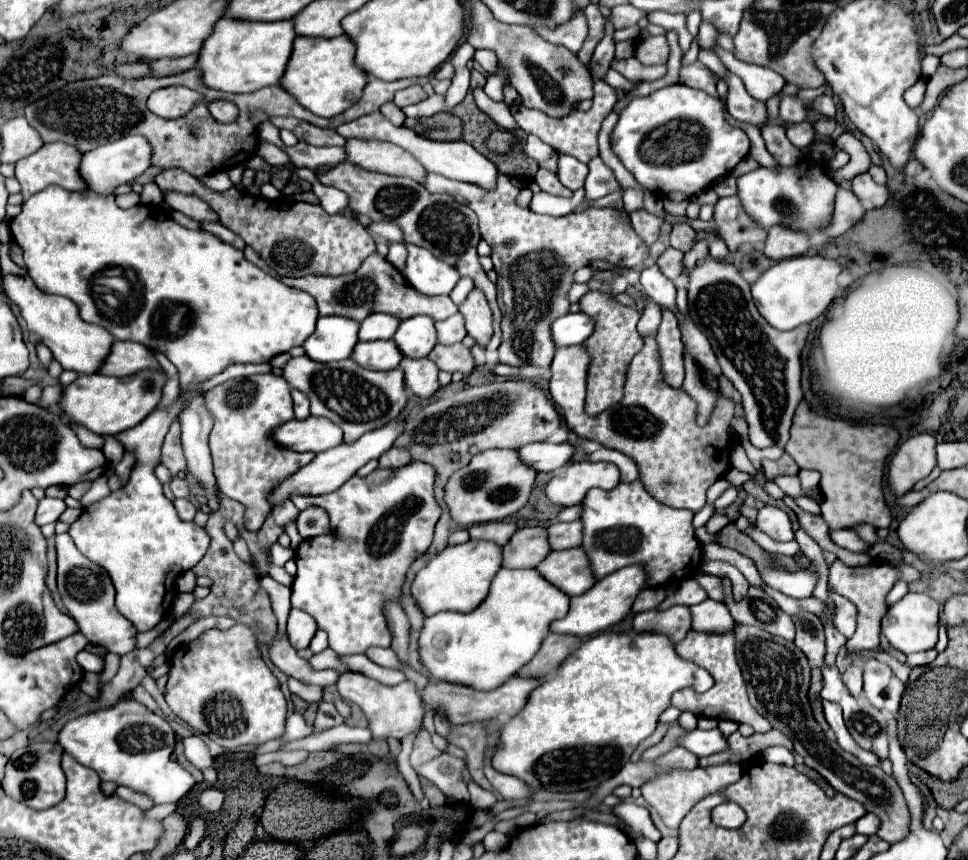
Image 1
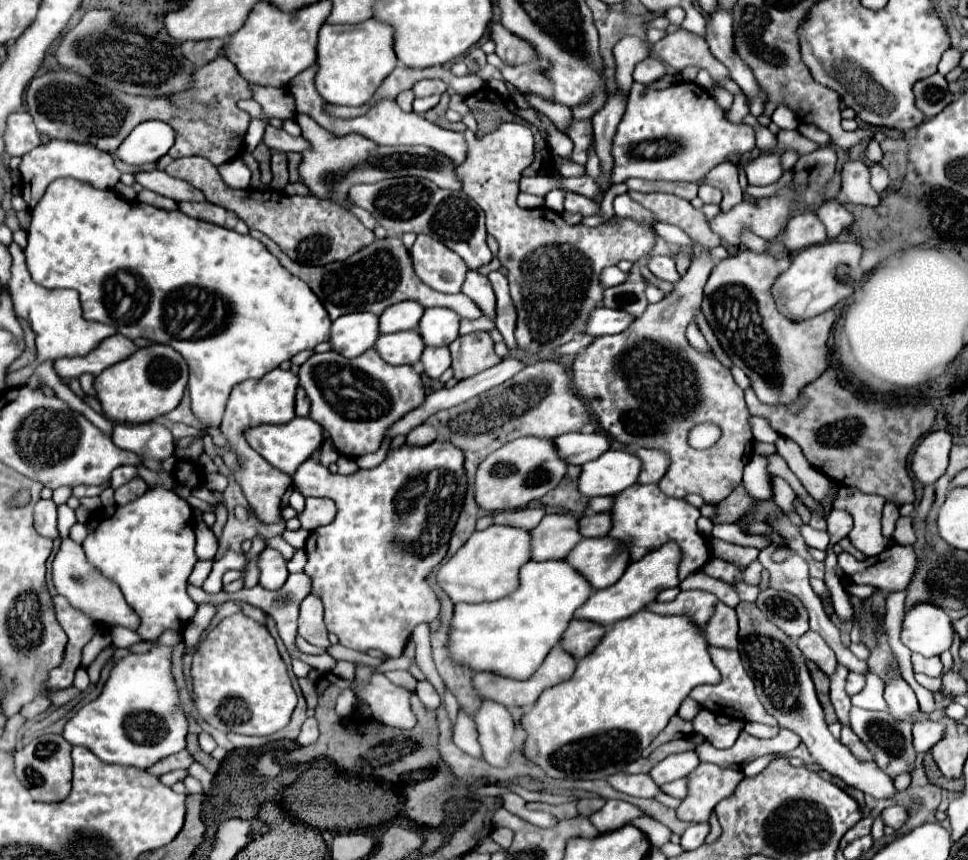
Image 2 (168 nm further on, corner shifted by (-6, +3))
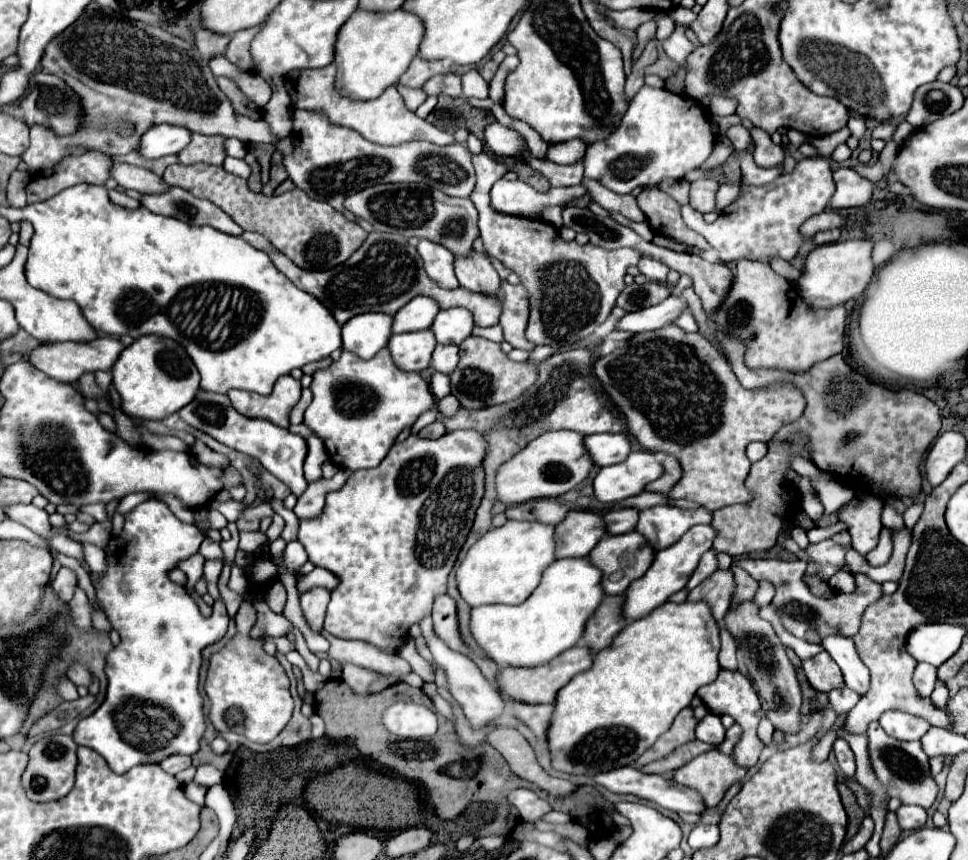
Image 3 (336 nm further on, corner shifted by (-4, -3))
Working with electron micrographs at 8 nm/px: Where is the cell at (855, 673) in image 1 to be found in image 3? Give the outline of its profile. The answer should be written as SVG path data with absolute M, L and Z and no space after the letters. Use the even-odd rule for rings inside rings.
M841 687L841 689L833 689L829 691L829 703L831 703L831 709L841 715L843 711L849 711L853 705L857 705L859 701L859 695L849 689L849 687Z

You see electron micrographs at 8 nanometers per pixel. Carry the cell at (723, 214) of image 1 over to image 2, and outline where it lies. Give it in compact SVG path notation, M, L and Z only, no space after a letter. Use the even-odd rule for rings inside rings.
M719 163L715 169L711 169L711 173L707 173L705 183L721 189L721 193L723 193L721 211L729 211L733 205L743 201L743 189L739 183L739 169L733 163Z

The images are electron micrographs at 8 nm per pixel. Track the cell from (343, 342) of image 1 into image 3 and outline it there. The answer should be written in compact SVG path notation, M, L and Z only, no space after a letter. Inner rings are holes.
M365 313L365 315L357 315L353 319L349 319L343 329L341 329L341 337L343 337L343 349L355 353L361 359L371 359L379 349L383 349L391 337L391 327L393 317L391 315L377 315L377 313Z

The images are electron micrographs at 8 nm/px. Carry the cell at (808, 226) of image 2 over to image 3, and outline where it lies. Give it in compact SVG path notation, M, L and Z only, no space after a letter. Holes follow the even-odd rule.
M829 211L829 213L819 213L819 215L813 215L809 217L803 225L801 225L801 235L805 239L811 239L815 233L819 231L825 231L829 227L841 227L845 223L845 219L841 215L837 215L835 211Z

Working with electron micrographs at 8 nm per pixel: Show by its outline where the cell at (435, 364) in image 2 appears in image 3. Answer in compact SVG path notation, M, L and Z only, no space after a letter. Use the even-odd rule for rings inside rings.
M437 345L431 357L431 367L439 373L451 375L457 367L459 355L457 355L457 345Z

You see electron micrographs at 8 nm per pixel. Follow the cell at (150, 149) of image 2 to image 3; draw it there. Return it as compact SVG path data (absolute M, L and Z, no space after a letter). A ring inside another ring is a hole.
M153 125L147 129L139 141L137 153L145 159L161 159L165 155L175 155L187 147L191 131L177 125Z

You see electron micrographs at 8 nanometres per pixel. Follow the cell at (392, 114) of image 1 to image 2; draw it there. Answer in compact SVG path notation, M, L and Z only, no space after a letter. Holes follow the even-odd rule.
M411 89L409 91L403 91L403 93L399 93L397 95L397 105L403 109L403 111L413 111L413 101L415 101L415 93L411 93Z

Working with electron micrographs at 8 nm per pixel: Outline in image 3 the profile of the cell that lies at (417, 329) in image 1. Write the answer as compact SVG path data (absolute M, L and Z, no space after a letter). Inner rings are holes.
M461 307L439 311L431 325L435 339L441 345L449 345L449 343L459 345L461 341L465 341L471 335L471 329L473 329L473 317L469 315L469 311L465 311Z

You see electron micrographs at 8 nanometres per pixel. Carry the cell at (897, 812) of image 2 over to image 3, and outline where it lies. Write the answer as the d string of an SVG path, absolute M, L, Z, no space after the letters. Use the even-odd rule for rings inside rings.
M901 805L897 809L897 821L901 831L913 831L913 829L921 829L927 821L927 813L923 807L919 805Z

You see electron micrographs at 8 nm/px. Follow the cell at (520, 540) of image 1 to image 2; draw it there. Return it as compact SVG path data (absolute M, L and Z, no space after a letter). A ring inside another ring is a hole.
M573 513L545 515L531 535L535 561L565 559L567 553L583 539L579 533L579 519Z

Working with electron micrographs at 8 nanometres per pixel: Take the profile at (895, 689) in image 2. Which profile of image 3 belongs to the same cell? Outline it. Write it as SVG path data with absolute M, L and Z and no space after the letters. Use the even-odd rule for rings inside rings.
M885 711L881 717L879 717L879 723L881 727L893 735L895 739L901 739L901 741L913 741L913 739L921 739L927 729L931 727L929 723L923 723L923 719L917 719L915 715L909 715L905 711Z

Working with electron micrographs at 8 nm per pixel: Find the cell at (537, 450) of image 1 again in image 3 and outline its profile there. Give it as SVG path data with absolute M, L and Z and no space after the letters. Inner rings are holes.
M623 433L587 435L583 445L585 445L585 451L591 457L593 465L597 465L597 467L621 463L631 451L631 443L629 443L627 435L623 435Z

